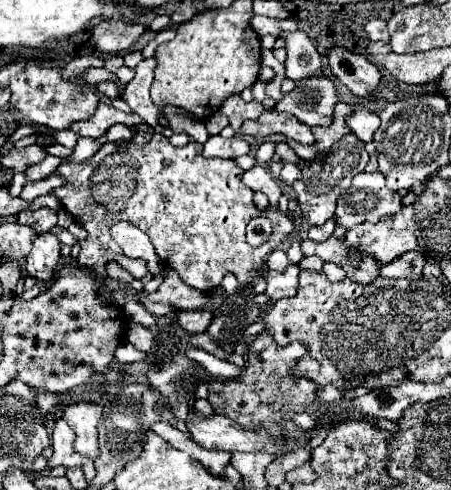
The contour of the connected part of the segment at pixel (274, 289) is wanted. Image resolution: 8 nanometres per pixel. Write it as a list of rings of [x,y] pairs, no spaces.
[[[289,264],[285,272],[273,272],[273,270],[263,270],[263,276],[267,280],[267,290],[265,296],[271,302],[277,302],[281,298],[291,298],[297,294],[299,288],[299,266]]]

